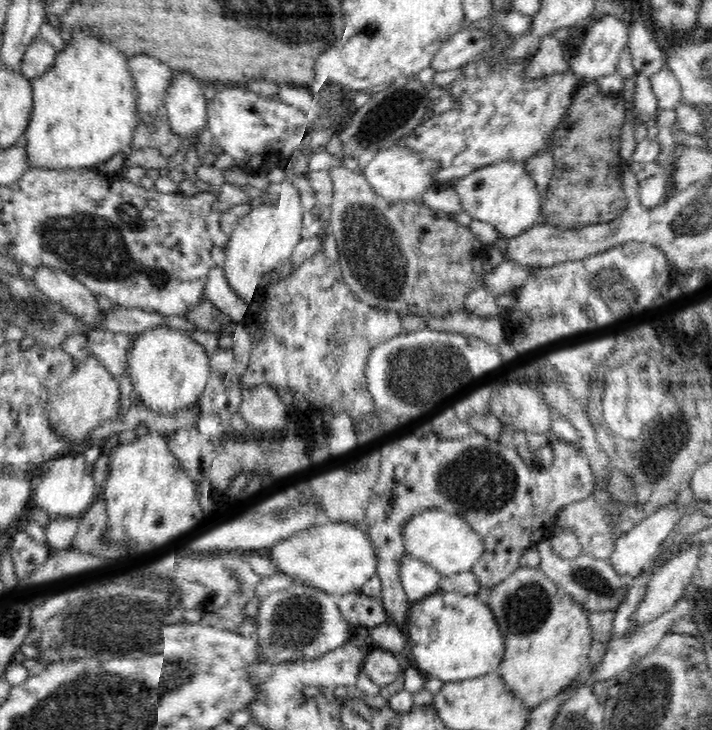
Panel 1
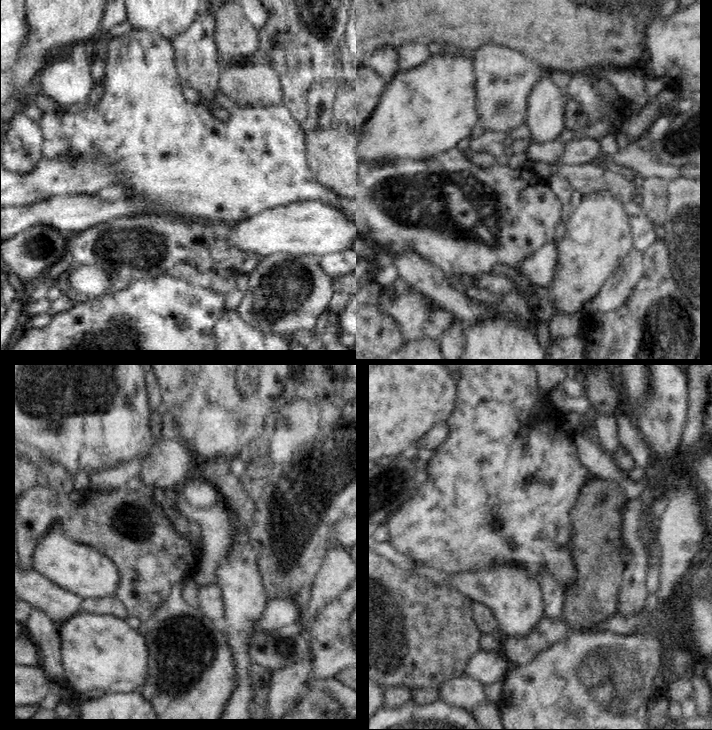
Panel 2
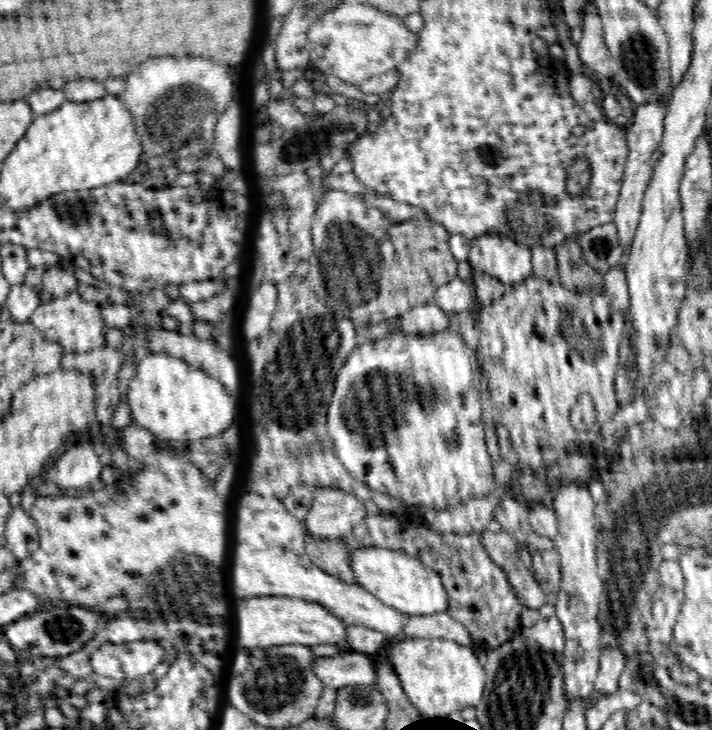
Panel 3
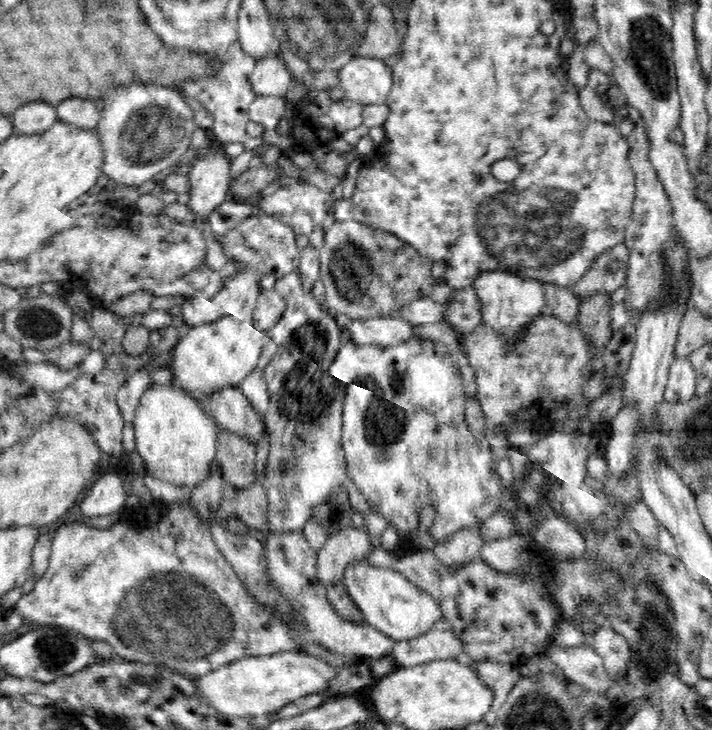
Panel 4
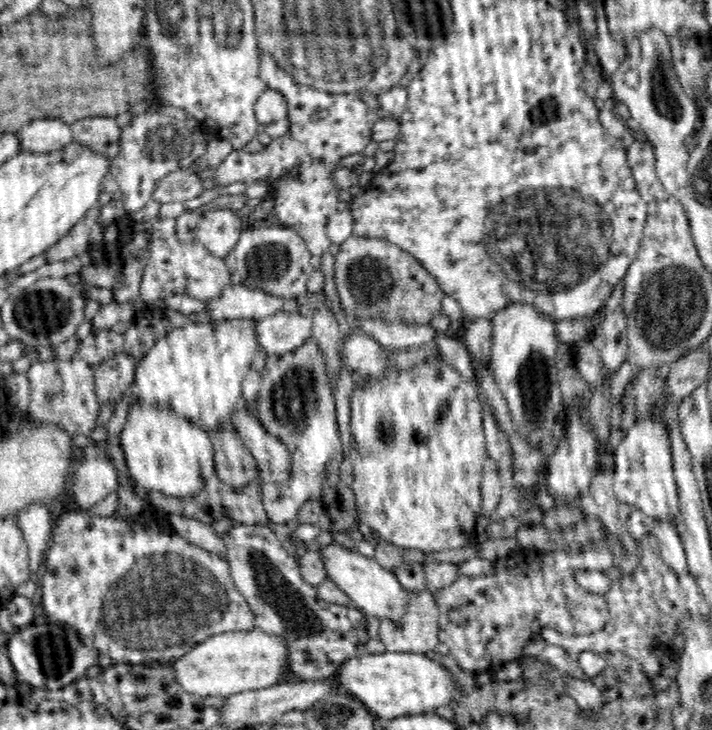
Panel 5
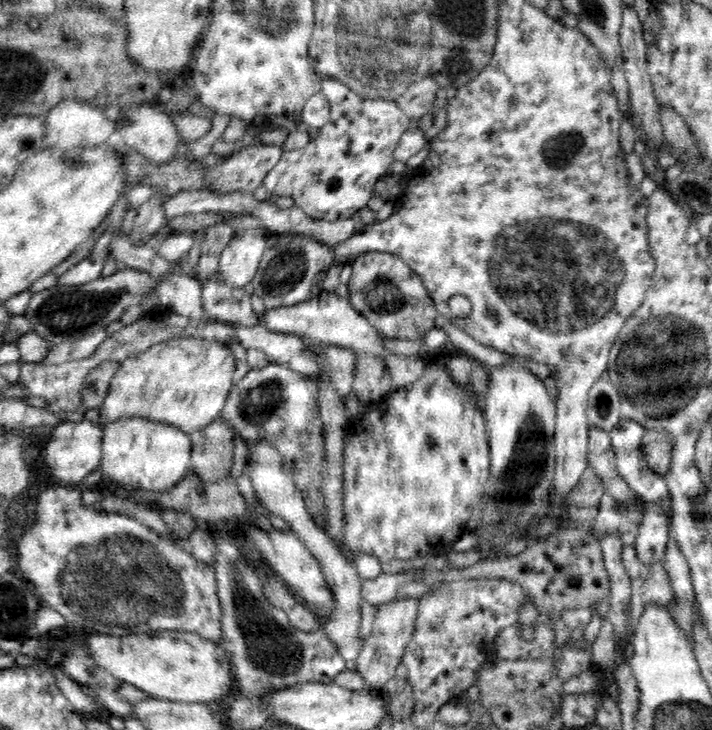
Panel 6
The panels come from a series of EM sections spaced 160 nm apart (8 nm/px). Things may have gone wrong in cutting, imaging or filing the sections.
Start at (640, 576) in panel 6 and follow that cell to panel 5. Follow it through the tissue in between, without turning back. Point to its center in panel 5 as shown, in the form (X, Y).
(640, 605)

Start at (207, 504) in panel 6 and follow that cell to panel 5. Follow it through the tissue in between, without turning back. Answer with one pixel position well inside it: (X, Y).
(245, 507)

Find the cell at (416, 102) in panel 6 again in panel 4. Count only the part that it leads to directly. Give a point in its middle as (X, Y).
(383, 41)

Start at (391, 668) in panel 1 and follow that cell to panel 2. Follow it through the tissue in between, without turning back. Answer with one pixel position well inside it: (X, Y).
(23, 686)

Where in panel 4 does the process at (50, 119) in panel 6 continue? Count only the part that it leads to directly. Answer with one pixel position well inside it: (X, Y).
(36, 117)

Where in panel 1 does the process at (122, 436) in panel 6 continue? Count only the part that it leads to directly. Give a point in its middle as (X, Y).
(168, 370)

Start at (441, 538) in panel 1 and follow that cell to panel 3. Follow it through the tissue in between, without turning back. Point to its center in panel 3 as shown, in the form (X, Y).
(398, 579)

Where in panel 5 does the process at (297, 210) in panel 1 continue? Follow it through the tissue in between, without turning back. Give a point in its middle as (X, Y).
(197, 372)

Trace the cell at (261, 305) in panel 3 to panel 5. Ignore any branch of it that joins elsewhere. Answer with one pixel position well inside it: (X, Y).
(279, 333)

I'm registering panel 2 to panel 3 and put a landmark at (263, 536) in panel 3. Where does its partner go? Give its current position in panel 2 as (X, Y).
(280, 163)

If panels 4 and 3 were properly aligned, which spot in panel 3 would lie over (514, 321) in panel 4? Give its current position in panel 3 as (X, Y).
(521, 324)

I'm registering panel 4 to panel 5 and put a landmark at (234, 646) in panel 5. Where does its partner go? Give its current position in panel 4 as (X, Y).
(245, 686)

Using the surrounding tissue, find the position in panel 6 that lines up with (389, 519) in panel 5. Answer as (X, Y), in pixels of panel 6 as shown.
(370, 519)

